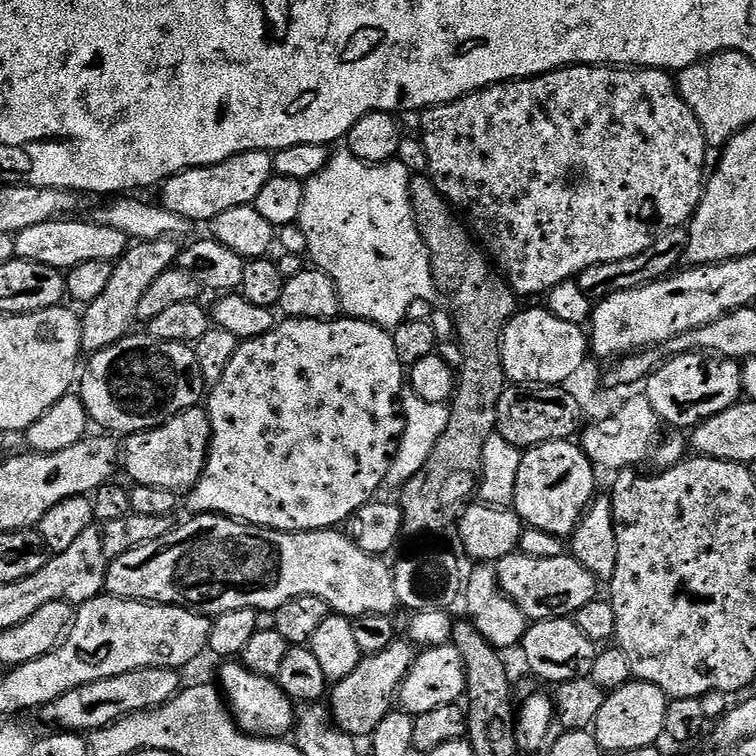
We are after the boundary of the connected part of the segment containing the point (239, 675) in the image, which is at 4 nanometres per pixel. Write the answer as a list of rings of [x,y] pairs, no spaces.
[[[243,662],[224,664],[220,668],[219,687],[237,727],[247,736],[284,738],[293,731],[294,701],[280,689],[273,677],[252,672]]]

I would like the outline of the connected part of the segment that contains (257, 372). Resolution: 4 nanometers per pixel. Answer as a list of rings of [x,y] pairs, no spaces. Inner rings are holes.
[[[337,318],[335,320],[293,320],[277,323],[264,336],[245,340],[239,345],[225,373],[207,393],[206,411],[212,423],[212,443],[208,450],[208,465],[196,487],[187,493],[192,514],[215,514],[254,524],[258,528],[272,528],[275,532],[322,532],[335,529],[369,503],[371,495],[382,484],[390,470],[392,457],[399,450],[403,436],[404,414],[401,412],[400,391],[406,385],[406,367],[398,358],[393,333],[379,328],[369,320]]]

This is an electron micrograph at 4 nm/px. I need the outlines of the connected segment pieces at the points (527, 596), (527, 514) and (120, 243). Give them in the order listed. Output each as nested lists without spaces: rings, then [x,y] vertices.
[[[517,550],[495,561],[494,567],[501,592],[513,600],[532,622],[575,617],[576,612],[586,606],[586,602],[598,596],[597,579],[572,554],[558,558],[530,558],[525,552]]]
[[[571,439],[527,449],[522,455],[514,486],[514,511],[527,527],[546,530],[546,534],[561,538],[571,537],[590,501],[597,495],[596,473],[591,458]]]
[[[77,218],[51,220],[42,226],[30,226],[16,236],[16,255],[22,260],[33,260],[51,268],[67,270],[86,262],[116,262],[128,252],[130,241],[122,230],[110,230],[95,222],[87,224]]]

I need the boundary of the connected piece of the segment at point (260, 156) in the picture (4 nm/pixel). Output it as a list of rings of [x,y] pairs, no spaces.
[[[243,152],[224,160],[221,164],[209,164],[206,168],[188,168],[165,180],[163,207],[193,222],[210,222],[226,210],[234,210],[243,204],[251,205],[258,198],[262,186],[273,176],[273,157],[267,152]]]

